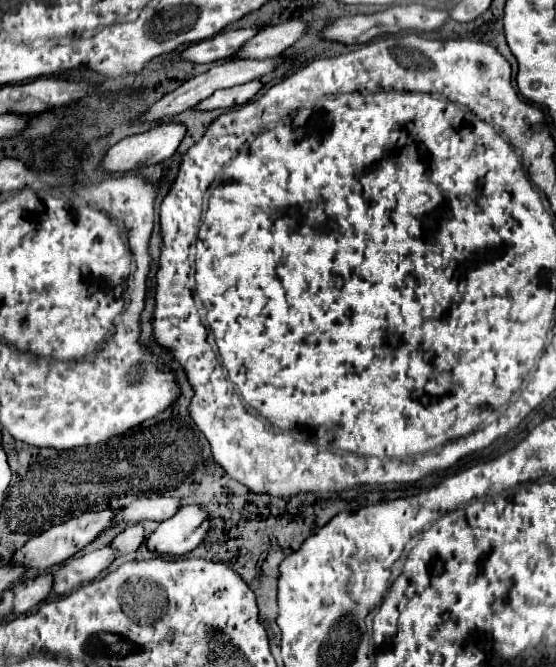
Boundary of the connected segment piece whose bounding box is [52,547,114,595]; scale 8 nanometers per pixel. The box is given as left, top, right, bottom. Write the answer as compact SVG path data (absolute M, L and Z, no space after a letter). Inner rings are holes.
M110 547L86 553L78 559L70 559L62 567L54 571L54 589L52 595L66 595L74 589L78 589L84 583L94 581L100 577L102 571L114 561L114 551Z

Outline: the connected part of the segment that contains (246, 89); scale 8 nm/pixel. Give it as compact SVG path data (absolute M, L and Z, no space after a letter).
M248 81L230 89L220 89L218 93L210 95L208 99L200 101L194 109L198 111L212 111L212 109L230 109L230 107L240 107L244 103L248 103L258 91L262 89L260 81Z

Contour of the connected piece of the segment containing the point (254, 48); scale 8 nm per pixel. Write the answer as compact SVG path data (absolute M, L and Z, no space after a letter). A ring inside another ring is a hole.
M284 21L280 25L260 29L232 59L266 59L276 57L290 45L294 45L306 33L304 21Z

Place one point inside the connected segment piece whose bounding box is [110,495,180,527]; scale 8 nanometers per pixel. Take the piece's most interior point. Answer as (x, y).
(157, 508)

